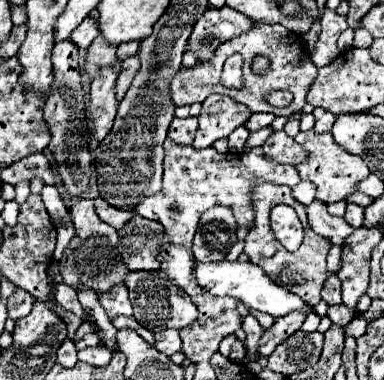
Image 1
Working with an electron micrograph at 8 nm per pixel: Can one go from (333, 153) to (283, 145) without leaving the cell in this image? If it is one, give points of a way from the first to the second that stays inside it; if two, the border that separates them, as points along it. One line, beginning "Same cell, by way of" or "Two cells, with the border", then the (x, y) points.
Two cells, with the border (294, 137), (308, 154), (308, 160), (296, 167)

